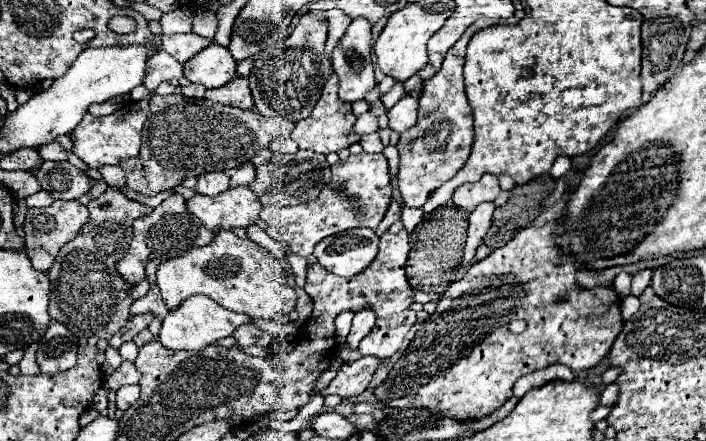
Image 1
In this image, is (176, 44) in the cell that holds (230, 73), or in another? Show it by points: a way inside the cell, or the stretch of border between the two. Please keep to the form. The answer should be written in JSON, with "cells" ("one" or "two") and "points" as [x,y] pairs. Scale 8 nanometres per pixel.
{"cells":"two","points":[[183,65],[212,43]]}

